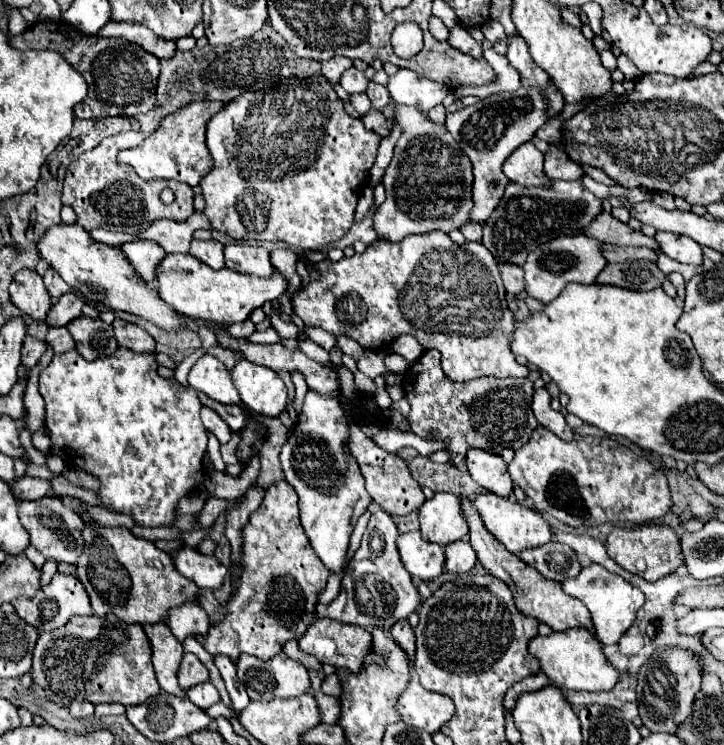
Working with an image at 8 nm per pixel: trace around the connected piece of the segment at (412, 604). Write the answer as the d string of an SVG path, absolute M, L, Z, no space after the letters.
M385 510L373 512L367 530L363 534L361 546L351 558L345 576L341 580L339 596L323 608L315 610L315 620L331 618L345 624L355 626L381 626L389 630L397 620L407 618L419 604L419 592L411 582L409 572L403 568L399 560L399 552L395 546L397 526Z

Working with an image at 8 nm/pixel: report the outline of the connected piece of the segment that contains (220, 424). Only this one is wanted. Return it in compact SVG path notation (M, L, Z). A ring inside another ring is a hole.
M203 406L203 408L201 408L201 422L209 432L213 432L213 434L217 436L217 440L219 440L221 444L229 442L229 438L231 438L231 430L229 430L229 426L219 418L217 412L213 412L211 408Z

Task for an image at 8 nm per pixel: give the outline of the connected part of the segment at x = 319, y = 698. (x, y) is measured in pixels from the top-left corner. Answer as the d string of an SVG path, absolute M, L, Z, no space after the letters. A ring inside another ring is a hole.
M315 694L313 696L317 706L319 706L319 712L321 712L321 720L327 722L327 724L335 724L337 722L337 698L333 696L325 696L325 694Z

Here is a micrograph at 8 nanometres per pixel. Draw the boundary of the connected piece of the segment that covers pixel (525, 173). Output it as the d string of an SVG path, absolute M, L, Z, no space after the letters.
M531 142L519 146L509 160L505 160L503 172L509 180L523 186L541 186L549 182L543 172L543 154Z

